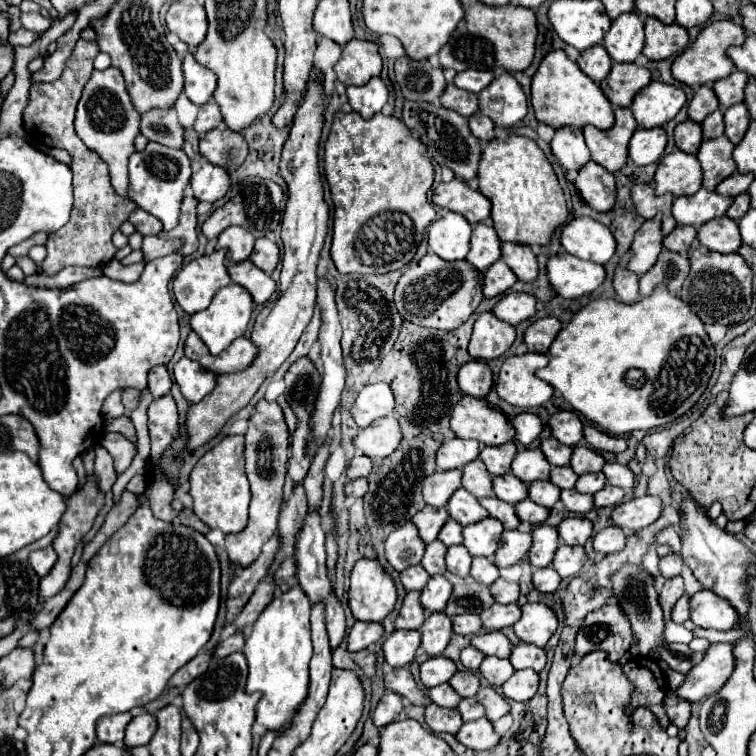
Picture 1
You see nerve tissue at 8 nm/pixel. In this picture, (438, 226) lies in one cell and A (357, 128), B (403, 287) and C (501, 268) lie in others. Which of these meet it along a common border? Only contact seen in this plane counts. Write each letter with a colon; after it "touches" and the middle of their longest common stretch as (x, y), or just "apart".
A: touches (430, 223)
B: touches (444, 258)
C: apart

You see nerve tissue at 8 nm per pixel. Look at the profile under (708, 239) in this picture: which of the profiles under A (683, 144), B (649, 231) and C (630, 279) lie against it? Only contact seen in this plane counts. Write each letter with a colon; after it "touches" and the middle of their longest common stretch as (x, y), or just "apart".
A: apart
B: apart
C: apart

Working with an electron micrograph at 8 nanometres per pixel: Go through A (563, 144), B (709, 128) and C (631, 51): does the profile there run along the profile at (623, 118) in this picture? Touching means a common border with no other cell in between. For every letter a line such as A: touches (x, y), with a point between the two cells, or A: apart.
A: touches (586, 143)
B: apart
C: apart

